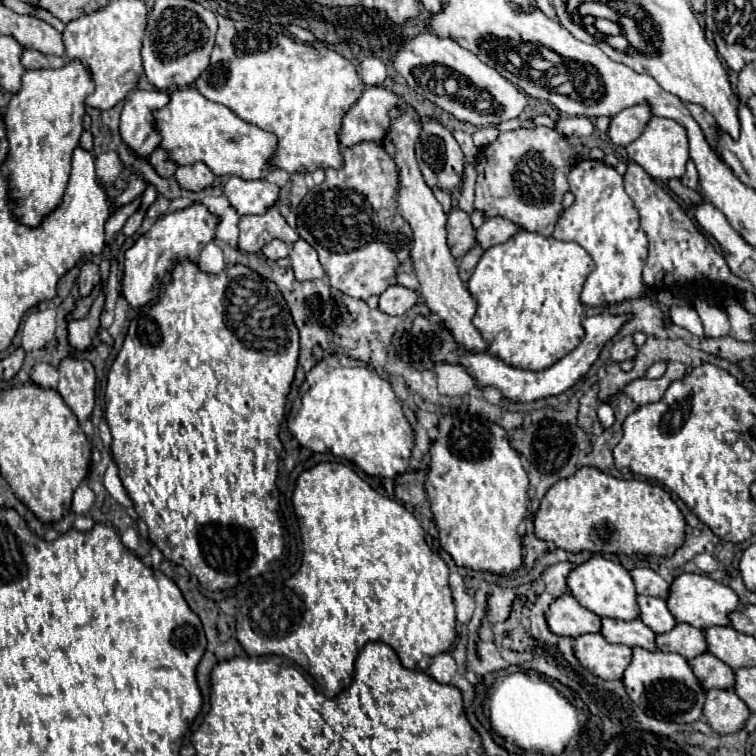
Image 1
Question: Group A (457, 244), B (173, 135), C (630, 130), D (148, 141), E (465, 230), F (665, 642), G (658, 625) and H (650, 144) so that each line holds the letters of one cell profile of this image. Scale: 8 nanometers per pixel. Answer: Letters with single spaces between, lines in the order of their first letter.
A E
B
C
D
F
G
H

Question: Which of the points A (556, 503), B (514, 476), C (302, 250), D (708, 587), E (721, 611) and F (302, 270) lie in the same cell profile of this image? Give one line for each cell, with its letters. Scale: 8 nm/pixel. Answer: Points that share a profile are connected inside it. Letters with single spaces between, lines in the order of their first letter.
A
B
C F
D E

